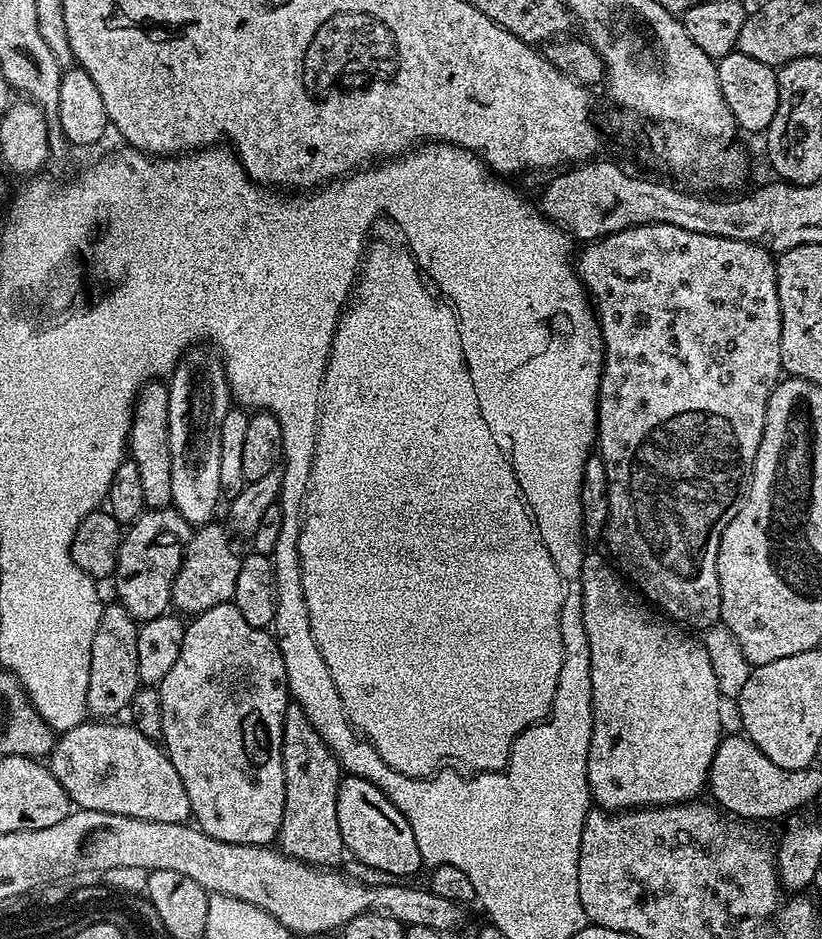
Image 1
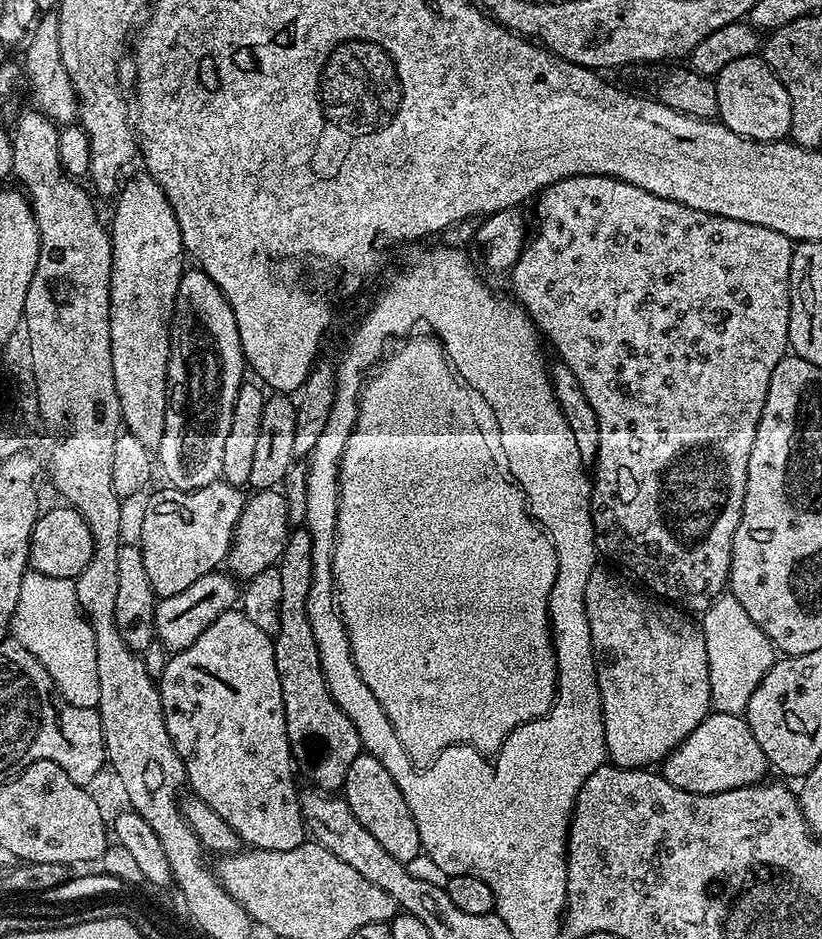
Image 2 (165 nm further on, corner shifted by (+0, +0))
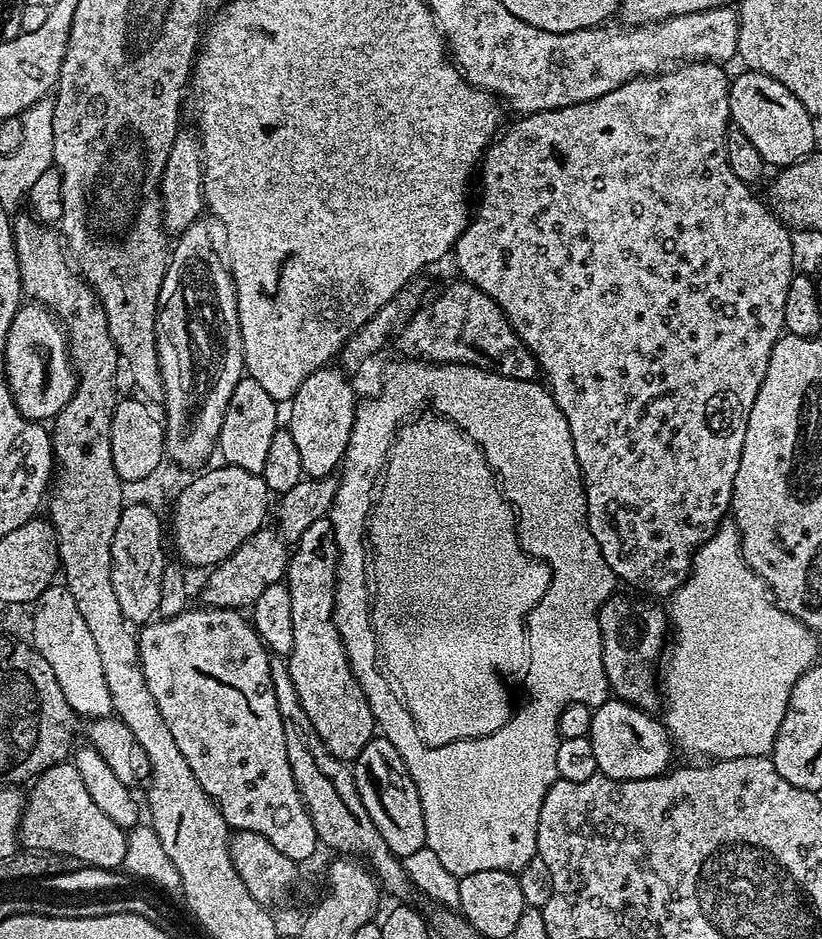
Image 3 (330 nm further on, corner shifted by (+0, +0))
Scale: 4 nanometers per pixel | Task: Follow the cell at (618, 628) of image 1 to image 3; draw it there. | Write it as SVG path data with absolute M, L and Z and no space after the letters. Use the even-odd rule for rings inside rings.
M615 594L601 606L599 617L602 666L606 670L611 695L617 700L635 704L637 708L655 709L656 692L658 696L658 668L655 664L661 663L670 636L667 611L663 607L655 608L652 604Z

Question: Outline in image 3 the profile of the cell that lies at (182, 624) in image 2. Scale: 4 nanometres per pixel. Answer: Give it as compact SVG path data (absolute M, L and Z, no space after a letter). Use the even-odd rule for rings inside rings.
M265 526L255 532L234 554L227 556L220 564L215 565L207 573L208 581L204 584L203 603L210 608L235 608L237 610L247 609L266 590L266 586L274 586L281 583L288 575L288 558L290 555L289 545L280 537L280 533L271 527Z

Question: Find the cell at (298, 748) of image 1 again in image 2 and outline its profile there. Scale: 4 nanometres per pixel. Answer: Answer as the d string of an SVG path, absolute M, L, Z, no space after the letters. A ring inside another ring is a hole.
M296 526L289 531L284 553L278 565L282 574L282 610L278 610L278 630L274 634L274 662L282 682L282 702L286 714L286 734L292 747L295 763L313 780L315 787L325 794L336 794L344 787L346 770L354 758L362 755L360 735L334 702L322 674L318 646L306 618L306 594L310 594L312 573L312 543L308 529Z

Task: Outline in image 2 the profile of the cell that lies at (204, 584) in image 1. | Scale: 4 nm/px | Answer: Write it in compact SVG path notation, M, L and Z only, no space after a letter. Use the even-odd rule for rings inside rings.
M261 488L253 491L244 501L244 509L236 523L232 535L232 545L228 551L226 568L237 581L247 582L262 570L277 567L280 556L288 541L288 503L283 491L275 488Z

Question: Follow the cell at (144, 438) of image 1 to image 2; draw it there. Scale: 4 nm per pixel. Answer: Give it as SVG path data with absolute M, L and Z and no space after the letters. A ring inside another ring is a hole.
M147 174L132 176L128 181L119 185L115 193L116 209L112 212L112 224L110 220L110 235L112 238L112 277L110 278L110 298L108 299L108 321L110 322L110 346L112 347L112 365L114 366L114 378L118 390L118 402L120 403L120 418L127 435L138 438L142 446L149 450L159 449L162 442L162 434L166 430L166 410L168 409L168 360L172 357L172 311L176 305L176 295L180 280L186 271L186 253L182 234L178 230L178 218L174 218L174 210L158 182Z

